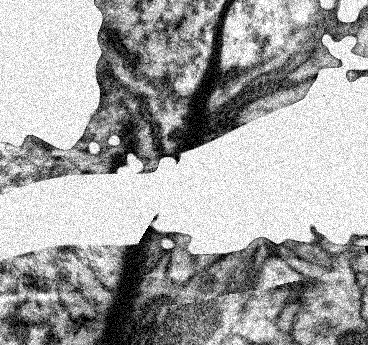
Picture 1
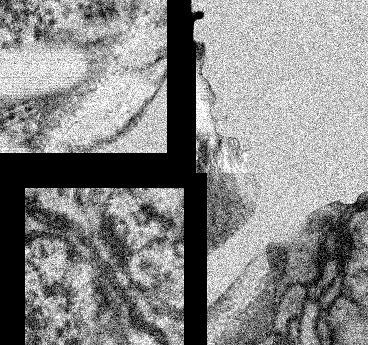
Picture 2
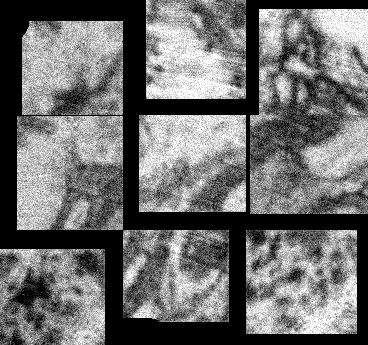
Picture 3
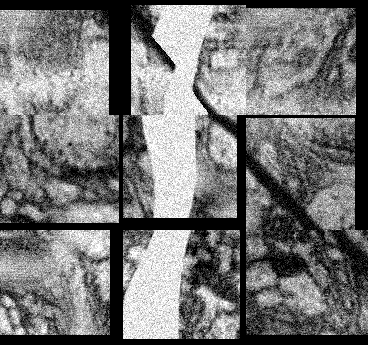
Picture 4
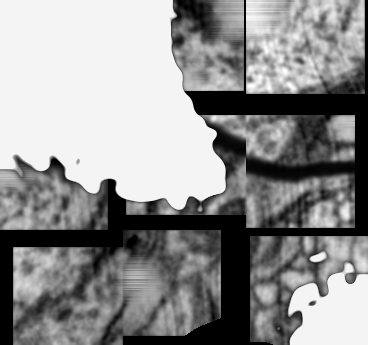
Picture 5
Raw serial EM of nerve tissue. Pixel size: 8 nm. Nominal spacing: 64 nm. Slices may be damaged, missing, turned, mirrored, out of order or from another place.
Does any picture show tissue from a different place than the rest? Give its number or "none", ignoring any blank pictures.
4

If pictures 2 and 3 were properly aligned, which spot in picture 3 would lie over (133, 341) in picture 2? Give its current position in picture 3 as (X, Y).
(29, 138)

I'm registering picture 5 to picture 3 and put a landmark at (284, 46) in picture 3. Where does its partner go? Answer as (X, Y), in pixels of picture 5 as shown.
(281, 262)

